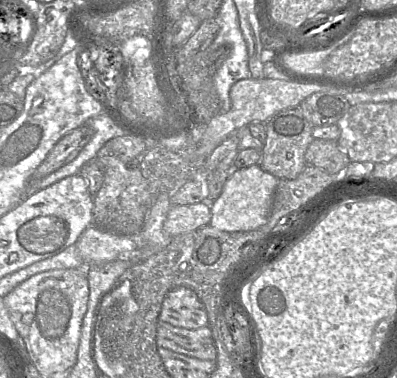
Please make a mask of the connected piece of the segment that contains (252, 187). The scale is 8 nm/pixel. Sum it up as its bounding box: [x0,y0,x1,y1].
[209,165,279,232]

